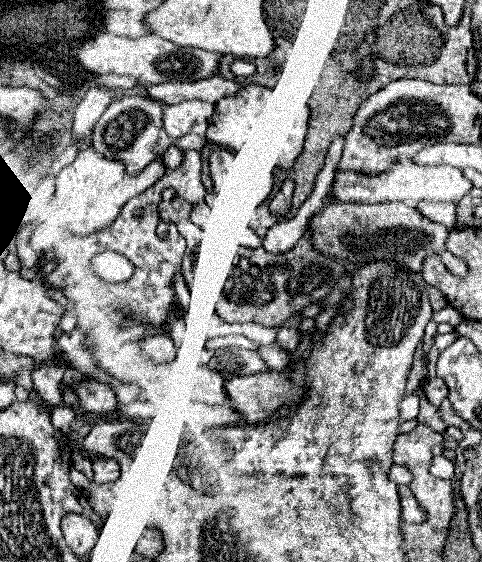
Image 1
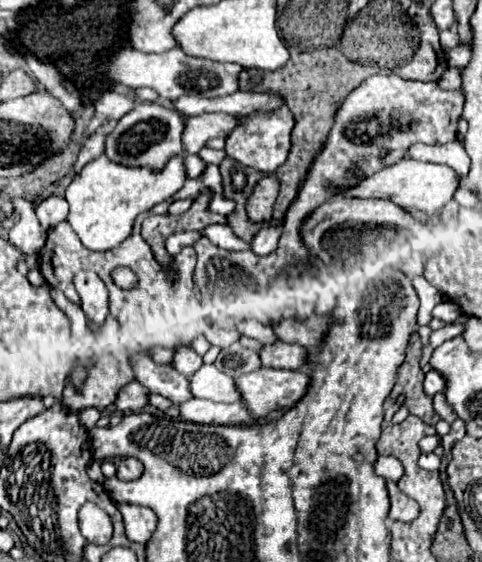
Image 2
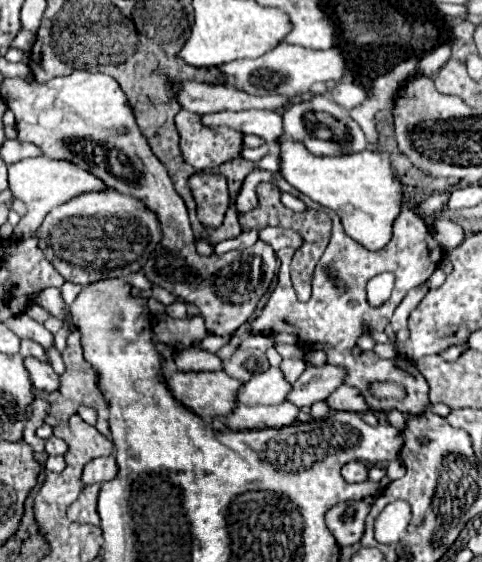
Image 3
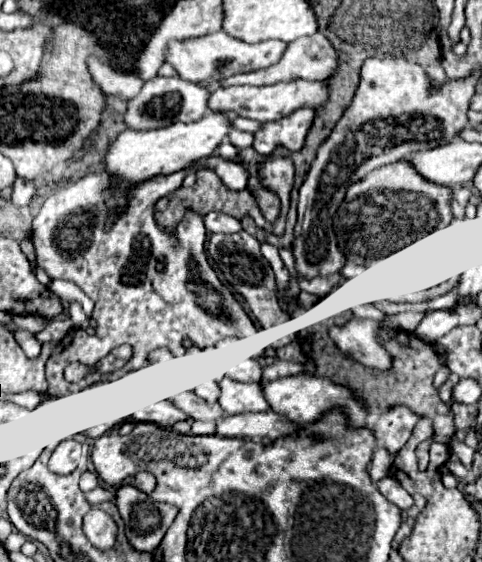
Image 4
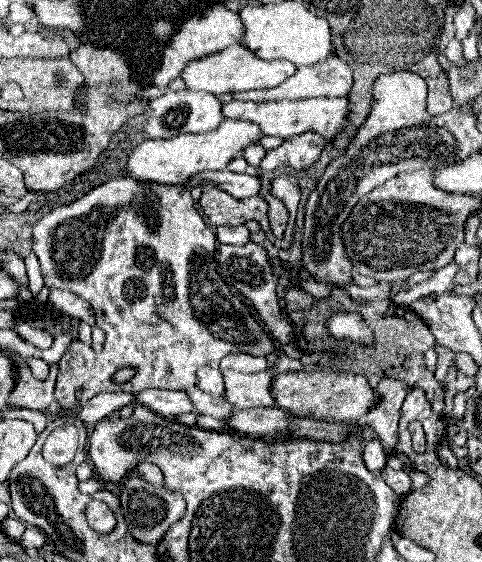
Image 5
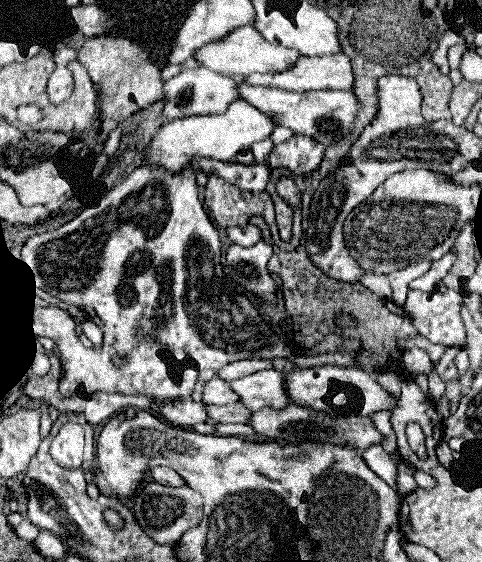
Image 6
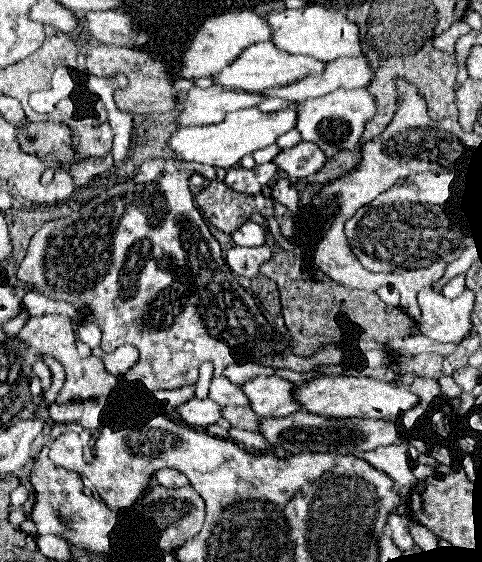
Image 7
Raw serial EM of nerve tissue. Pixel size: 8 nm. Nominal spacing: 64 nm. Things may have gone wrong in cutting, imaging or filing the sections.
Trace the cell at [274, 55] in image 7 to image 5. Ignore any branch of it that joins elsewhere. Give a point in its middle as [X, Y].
[235, 69]

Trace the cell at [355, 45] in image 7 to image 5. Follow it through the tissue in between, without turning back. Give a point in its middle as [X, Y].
[285, 31]

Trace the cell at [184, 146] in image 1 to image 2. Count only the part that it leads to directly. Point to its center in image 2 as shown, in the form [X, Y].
[212, 157]

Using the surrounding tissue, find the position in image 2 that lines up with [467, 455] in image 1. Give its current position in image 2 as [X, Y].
[451, 449]

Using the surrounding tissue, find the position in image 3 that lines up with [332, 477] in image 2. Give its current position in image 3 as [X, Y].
[156, 479]

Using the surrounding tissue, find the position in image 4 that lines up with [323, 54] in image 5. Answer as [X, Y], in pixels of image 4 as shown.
[315, 31]

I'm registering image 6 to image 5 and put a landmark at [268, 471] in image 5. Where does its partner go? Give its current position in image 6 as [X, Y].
[277, 469]

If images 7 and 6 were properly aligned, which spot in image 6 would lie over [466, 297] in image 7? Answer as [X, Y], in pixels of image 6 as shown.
[453, 291]

